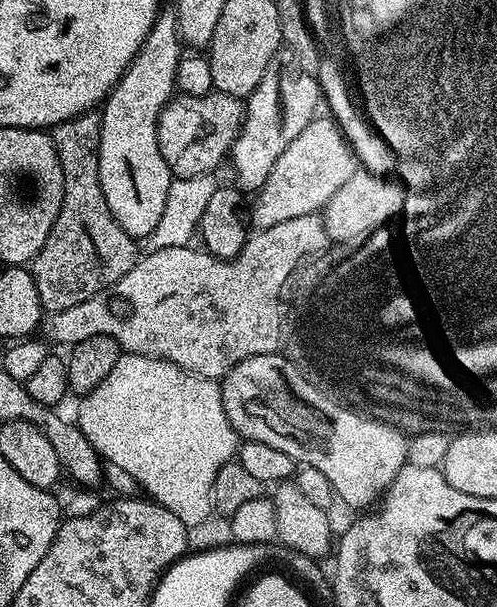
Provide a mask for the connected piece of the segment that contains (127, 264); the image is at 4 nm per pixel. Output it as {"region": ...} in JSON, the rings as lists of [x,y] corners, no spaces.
{"region":[[[94,109],[66,119],[52,128],[54,148],[64,169],[64,201],[60,205],[56,225],[52,225],[52,233],[48,233],[48,241],[44,241],[44,249],[40,249],[40,253],[32,261],[36,289],[47,312],[72,309],[72,305],[80,305],[80,301],[88,301],[88,297],[109,291],[110,286],[120,281],[124,273],[132,270],[136,262],[135,240],[116,221],[116,217],[112,217],[112,209],[108,209],[108,201],[104,201],[98,168],[98,142],[101,132],[102,116]]]}

